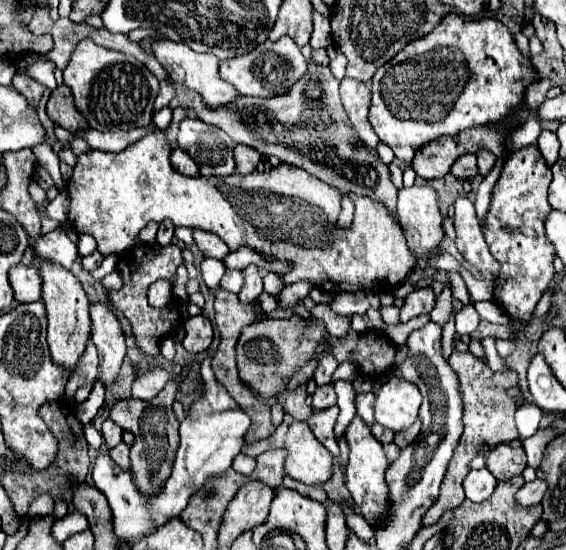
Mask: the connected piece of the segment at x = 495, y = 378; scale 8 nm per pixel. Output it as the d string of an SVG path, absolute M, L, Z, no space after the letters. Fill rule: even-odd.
M454 350L448 364L452 366L452 370L458 374L458 384L460 384L460 394L462 394L462 402L464 402L464 432L460 436L460 442L454 450L454 456L450 460L448 472L444 476L442 488L440 488L440 496L434 502L434 506L428 510L424 526L436 524L442 516L444 510L448 508L458 508L460 502L464 500L464 488L462 488L462 480L468 474L468 462L476 456L480 444L490 444L496 446L500 442L510 442L518 438L516 426L514 426L514 412L516 406L512 402L512 398L508 398L504 394L506 388L512 388L518 384L518 374L516 370L508 368L506 372L494 372L486 360L480 360L478 356L474 356L472 352L458 352Z

